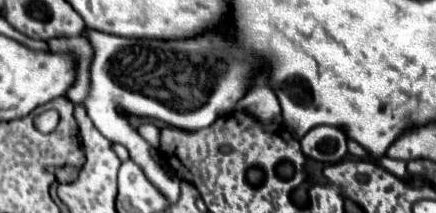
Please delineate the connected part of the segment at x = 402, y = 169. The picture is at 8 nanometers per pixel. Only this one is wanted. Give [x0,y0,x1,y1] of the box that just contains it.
[375,155,409,179]

